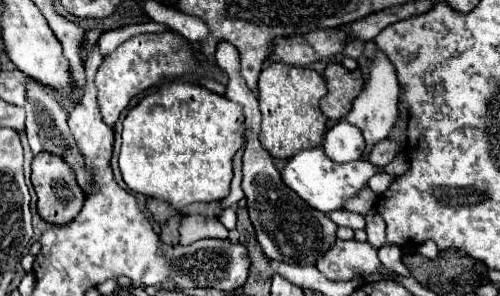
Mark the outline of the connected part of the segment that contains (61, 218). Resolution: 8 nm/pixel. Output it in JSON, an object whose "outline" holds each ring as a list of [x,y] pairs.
{"outline":[[[37,153],[31,163],[31,183],[39,199],[37,211],[41,219],[45,219],[51,225],[63,225],[73,221],[79,215],[85,203],[85,193],[75,179],[75,171],[71,169],[71,165],[67,165],[67,161],[63,161],[63,157],[57,157],[51,153]]]}

